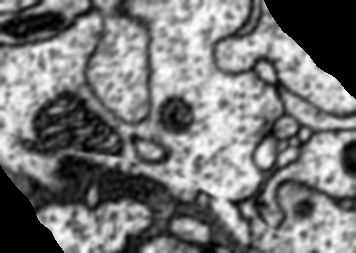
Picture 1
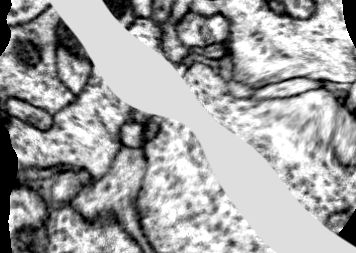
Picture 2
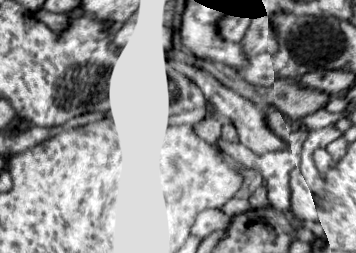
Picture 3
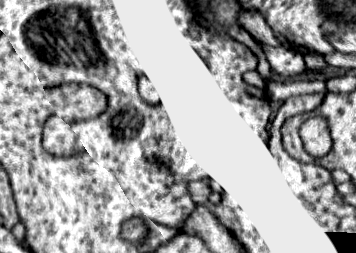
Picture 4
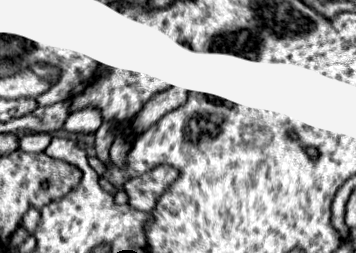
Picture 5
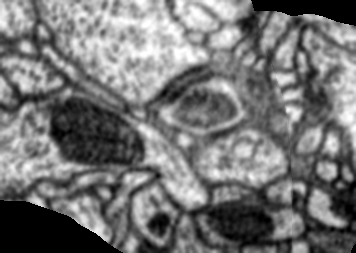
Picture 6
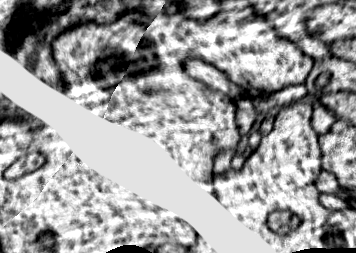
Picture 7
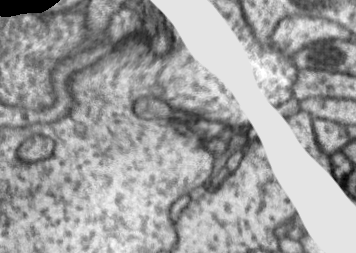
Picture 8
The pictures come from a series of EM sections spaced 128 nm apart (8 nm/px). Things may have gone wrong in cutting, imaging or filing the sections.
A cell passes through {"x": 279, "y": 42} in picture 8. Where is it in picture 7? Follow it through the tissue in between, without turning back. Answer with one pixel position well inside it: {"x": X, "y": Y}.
{"x": 336, "y": 23}

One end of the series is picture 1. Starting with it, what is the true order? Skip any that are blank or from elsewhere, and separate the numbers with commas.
1, 4, 5, 7, 8, 2, 3, 6

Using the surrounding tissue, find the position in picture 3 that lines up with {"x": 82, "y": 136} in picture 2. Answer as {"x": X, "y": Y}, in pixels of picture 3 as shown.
{"x": 222, "y": 59}

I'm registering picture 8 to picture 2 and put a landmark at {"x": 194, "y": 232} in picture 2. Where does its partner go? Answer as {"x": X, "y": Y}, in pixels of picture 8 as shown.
{"x": 75, "y": 167}

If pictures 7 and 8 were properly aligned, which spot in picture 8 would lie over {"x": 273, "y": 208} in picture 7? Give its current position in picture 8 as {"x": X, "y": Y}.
{"x": 240, "y": 243}

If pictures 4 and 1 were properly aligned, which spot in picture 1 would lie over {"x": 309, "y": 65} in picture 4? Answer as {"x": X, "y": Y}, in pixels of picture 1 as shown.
{"x": 220, "y": 238}

